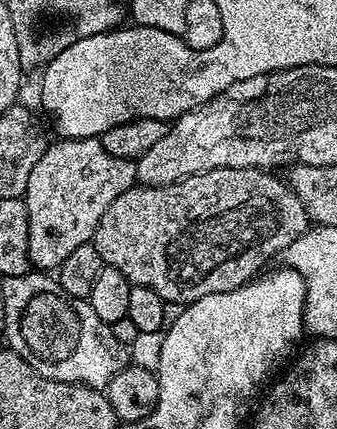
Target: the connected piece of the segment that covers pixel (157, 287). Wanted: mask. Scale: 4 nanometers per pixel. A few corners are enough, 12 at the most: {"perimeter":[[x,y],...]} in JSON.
{"perimeter":[[277,173],[135,184],[92,245],[168,304],[258,278],[308,228]]}

